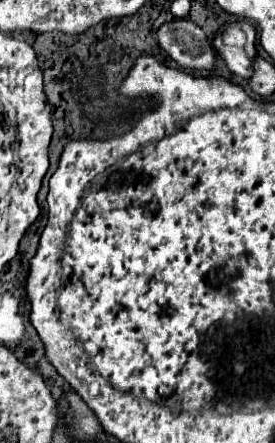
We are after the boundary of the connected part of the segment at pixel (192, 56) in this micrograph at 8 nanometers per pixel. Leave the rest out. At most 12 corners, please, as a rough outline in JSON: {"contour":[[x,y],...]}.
{"contour":[[173,19],[157,43],[185,69],[211,69],[215,51],[203,29]]}

